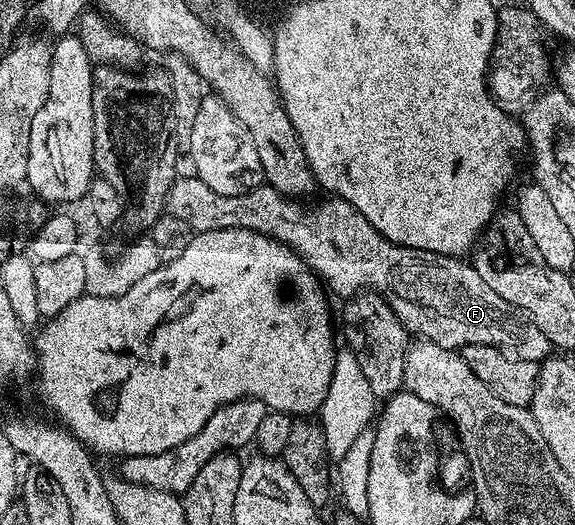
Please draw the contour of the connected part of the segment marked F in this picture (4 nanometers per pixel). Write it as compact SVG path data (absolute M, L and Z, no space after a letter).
M180 176L170 188L166 210L185 221L194 232L241 226L277 238L285 246L291 246L340 300L367 290L381 294L409 335L445 346L447 350L486 344L523 362L537 364L553 353L546 332L534 324L532 317L502 300L463 257L394 244L346 200L335 196L325 199L303 210L288 195L267 184L239 196L222 196L206 188L200 178Z

